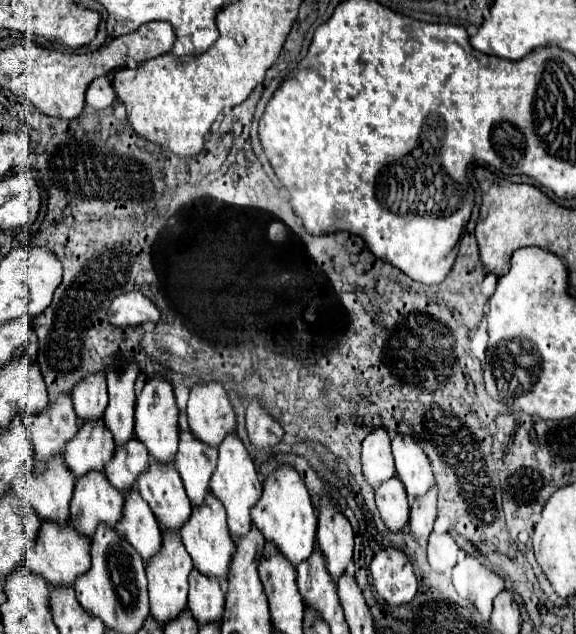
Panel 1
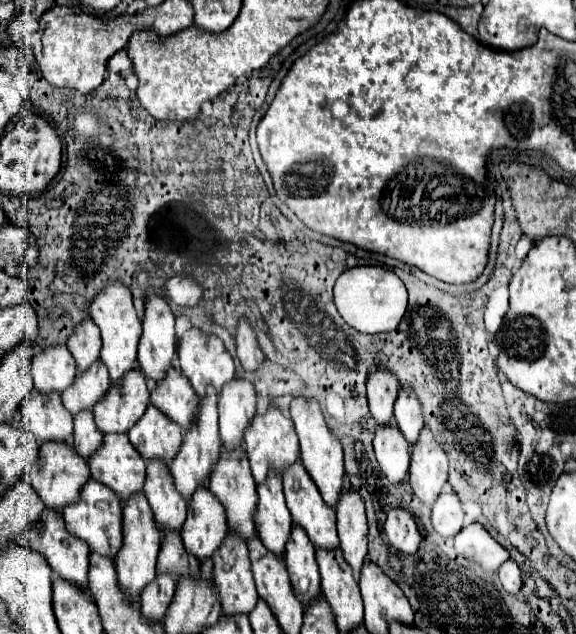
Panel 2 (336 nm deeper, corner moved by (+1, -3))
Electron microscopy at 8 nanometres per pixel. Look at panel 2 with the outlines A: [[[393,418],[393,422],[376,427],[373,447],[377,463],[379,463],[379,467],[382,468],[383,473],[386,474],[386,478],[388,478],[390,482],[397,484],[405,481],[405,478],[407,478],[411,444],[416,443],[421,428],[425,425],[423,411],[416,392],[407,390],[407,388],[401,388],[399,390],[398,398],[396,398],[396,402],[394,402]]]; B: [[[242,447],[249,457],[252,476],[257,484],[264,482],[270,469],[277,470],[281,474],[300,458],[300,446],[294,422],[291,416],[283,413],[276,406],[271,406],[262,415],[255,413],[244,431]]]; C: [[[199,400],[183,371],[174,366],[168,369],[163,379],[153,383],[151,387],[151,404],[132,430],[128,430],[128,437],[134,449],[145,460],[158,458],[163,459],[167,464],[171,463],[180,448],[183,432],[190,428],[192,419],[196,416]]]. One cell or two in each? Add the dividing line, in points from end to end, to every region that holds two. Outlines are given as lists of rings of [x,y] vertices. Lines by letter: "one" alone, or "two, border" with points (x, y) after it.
A: two, border (394, 421), (402, 433), (410, 444)
B: one
C: two, border (151, 404), (173, 419), (183, 431)

